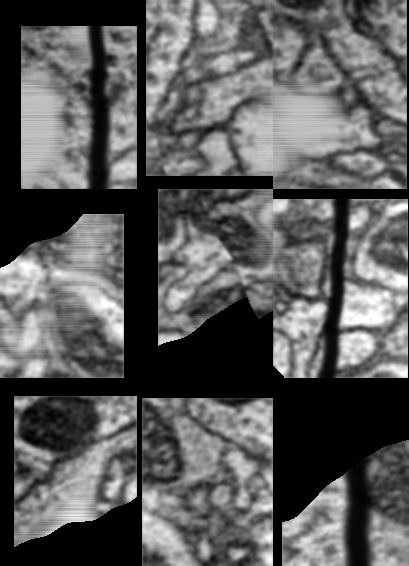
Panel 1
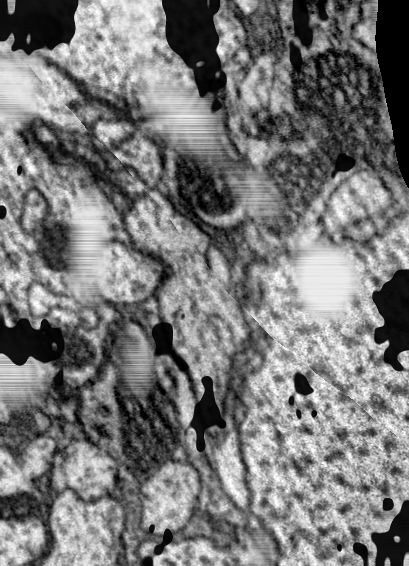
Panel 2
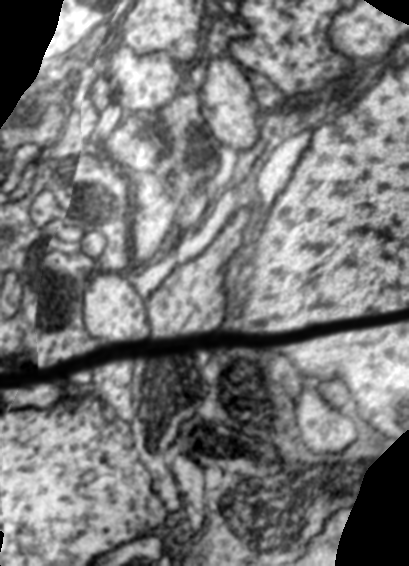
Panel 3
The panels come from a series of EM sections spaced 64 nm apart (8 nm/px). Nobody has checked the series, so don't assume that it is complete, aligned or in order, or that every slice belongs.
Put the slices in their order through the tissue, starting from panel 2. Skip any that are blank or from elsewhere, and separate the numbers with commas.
2, 3, 1

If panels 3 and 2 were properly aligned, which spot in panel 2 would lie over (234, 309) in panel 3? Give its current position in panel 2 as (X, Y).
(249, 334)

